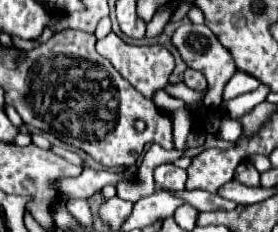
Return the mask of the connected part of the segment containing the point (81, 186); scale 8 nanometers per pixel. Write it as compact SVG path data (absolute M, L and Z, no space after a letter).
M130 165L124 167L120 173L112 171L96 171L90 167L84 167L82 175L72 177L72 179L62 179L56 183L56 189L70 199L90 199L94 193L98 193L104 185L118 185L120 181L136 181L138 167Z

